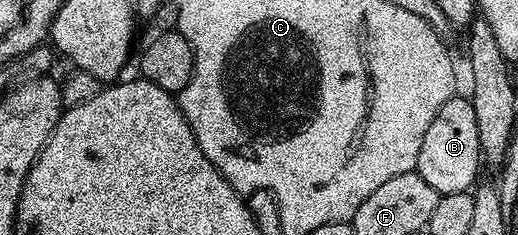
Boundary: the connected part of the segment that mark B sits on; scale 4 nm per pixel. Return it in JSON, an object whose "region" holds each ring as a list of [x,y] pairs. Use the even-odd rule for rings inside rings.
{"region":[[[456,94],[437,110],[437,118],[429,122],[429,130],[421,138],[421,150],[417,154],[415,171],[437,190],[440,196],[468,191],[480,179],[479,131],[477,130],[477,114],[473,110],[470,99],[466,95]]]}

